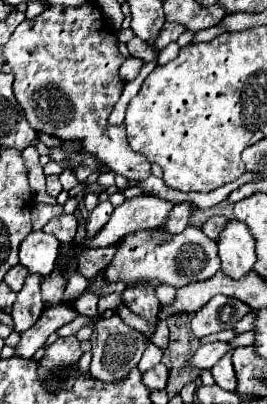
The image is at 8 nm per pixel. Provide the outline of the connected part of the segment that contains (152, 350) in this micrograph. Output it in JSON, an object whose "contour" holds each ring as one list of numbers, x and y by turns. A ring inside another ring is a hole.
{"contour":[[146,338,146,350,144,350,144,356,142,356,142,360,138,362,140,372,146,372,148,368,156,366,160,360,162,360,162,348,158,348,156,344,150,342,150,338]]}

